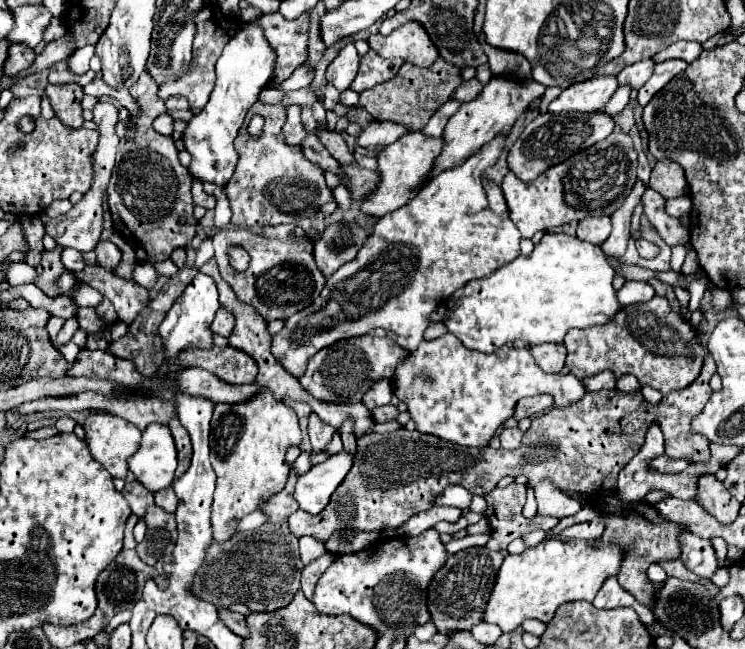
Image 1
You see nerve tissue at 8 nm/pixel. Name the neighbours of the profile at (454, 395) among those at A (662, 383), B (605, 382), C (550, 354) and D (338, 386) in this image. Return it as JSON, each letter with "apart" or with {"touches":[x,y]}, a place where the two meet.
{"A":{"touches":[575,375]},"B":{"touches":[583,385]},"C":{"touches":[539,366]},"D":{"touches":[397,365]}}

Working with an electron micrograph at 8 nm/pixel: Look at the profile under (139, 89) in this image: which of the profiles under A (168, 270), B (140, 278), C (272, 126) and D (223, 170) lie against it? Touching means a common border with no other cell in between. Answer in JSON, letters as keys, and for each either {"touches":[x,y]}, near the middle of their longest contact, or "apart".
{"A":{"touches":[160,261]},"B":{"touches":[145,261]},"C":"apart","D":{"touches":[189,173]}}

